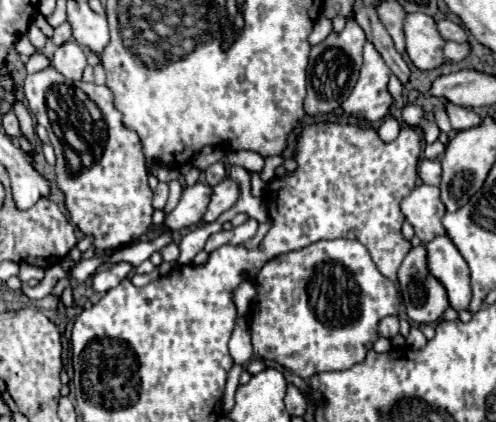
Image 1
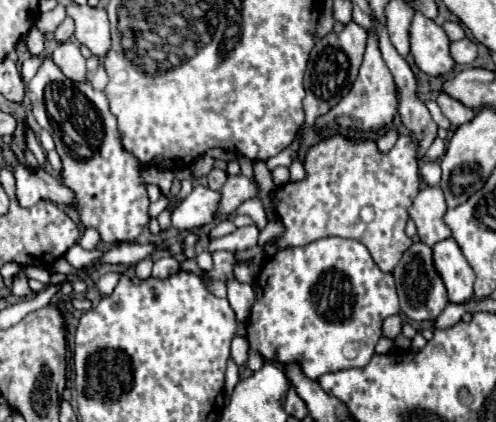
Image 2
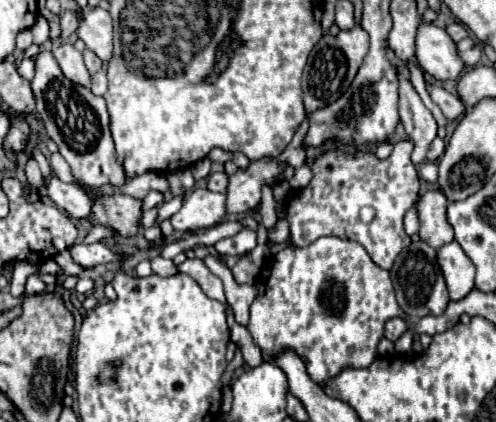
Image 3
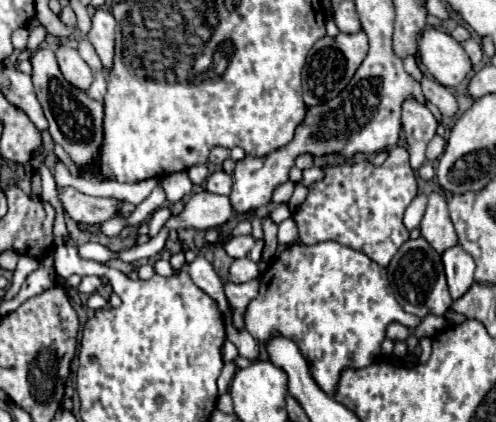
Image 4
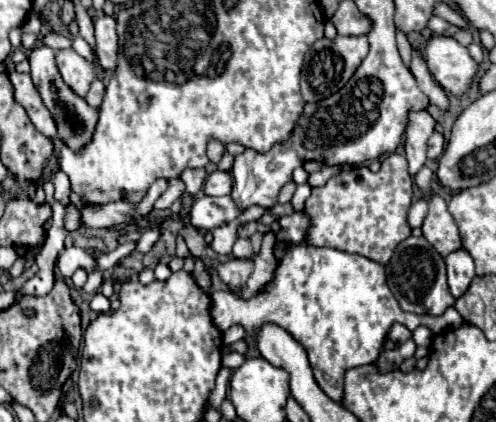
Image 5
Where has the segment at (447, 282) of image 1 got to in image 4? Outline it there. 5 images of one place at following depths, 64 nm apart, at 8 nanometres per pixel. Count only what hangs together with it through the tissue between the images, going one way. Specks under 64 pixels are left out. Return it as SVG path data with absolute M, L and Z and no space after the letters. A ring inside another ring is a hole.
M454 246L442 254L442 262L444 262L446 278L448 278L450 296L458 300L460 296L468 292L468 288L474 282L474 268L476 268L474 260L464 248Z

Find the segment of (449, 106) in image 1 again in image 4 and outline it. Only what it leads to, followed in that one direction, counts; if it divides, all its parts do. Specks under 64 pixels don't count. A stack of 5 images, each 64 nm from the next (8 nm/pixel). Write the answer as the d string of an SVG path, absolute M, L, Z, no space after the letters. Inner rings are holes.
M422 76L422 78L424 80L420 80L420 86L422 86L422 92L424 92L426 100L432 102L444 116L454 116L456 110L458 110L456 98L442 84L432 80L430 76Z

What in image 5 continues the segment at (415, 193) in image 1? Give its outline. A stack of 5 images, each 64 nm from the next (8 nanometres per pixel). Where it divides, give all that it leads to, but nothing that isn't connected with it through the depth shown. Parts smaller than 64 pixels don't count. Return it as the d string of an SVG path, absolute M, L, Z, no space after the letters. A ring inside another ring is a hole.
M434 194L428 200L428 206L430 206L430 210L422 224L424 238L446 258L450 252L462 248L458 226L454 222L452 214L448 212L446 202L440 196Z

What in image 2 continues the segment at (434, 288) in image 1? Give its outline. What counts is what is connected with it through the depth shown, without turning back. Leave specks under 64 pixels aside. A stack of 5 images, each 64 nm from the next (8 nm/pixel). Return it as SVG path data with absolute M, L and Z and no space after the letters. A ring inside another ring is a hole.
M422 242L412 244L404 252L404 256L400 258L398 266L392 270L392 276L394 276L398 298L400 298L400 310L406 314L408 320L432 322L446 308L446 304L448 304L446 288L444 288L444 282L442 282L440 274L434 268L430 246L426 246Z

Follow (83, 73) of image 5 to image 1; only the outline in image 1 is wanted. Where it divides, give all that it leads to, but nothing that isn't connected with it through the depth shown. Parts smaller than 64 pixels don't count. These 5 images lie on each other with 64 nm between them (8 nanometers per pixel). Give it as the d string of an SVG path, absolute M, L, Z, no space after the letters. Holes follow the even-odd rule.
M68 40L56 48L54 58L52 58L52 66L60 74L64 74L66 78L80 80L82 72L86 68L86 54L74 40Z

